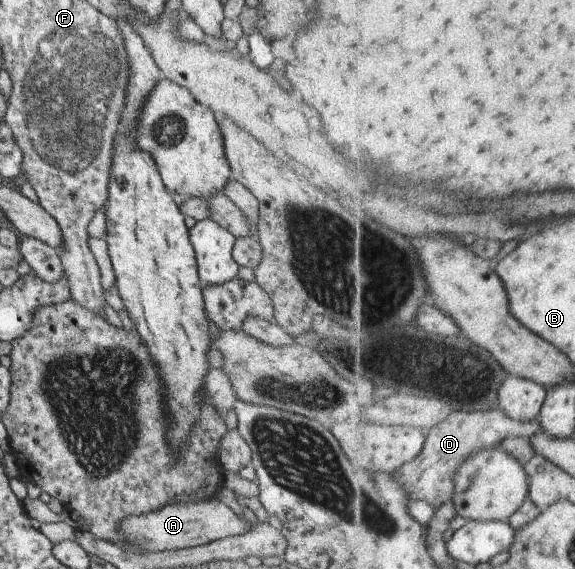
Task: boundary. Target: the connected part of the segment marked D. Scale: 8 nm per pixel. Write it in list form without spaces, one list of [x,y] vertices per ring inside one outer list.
[[[501,406],[481,409],[480,411],[455,410],[449,418],[435,424],[425,431],[425,444],[421,454],[415,460],[403,464],[397,469],[396,479],[410,494],[411,500],[425,500],[436,508],[452,498],[456,484],[454,478],[460,466],[473,455],[484,450],[499,447],[505,439],[511,437],[527,437],[542,429],[540,418],[534,421],[518,421],[511,418]]]

